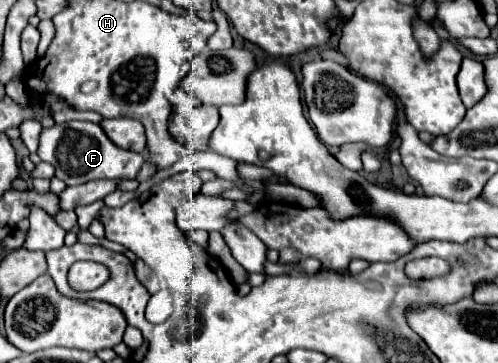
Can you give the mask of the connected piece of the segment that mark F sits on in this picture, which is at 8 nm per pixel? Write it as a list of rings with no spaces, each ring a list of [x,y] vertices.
[[[68,121],[62,125],[54,125],[52,129],[42,129],[38,155],[44,163],[50,163],[56,169],[56,177],[66,185],[80,185],[94,179],[136,179],[142,165],[144,155],[120,149],[114,145],[100,125],[90,121]]]

